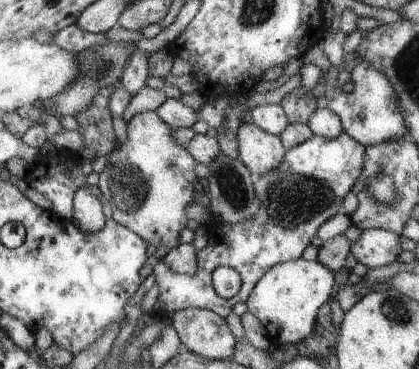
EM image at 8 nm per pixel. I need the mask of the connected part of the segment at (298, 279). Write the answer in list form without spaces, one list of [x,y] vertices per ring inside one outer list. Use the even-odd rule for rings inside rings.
[[[302,258],[272,266],[254,286],[246,305],[248,311],[266,328],[269,338],[279,346],[306,340],[316,326],[318,312],[334,297],[332,272],[321,263]]]

